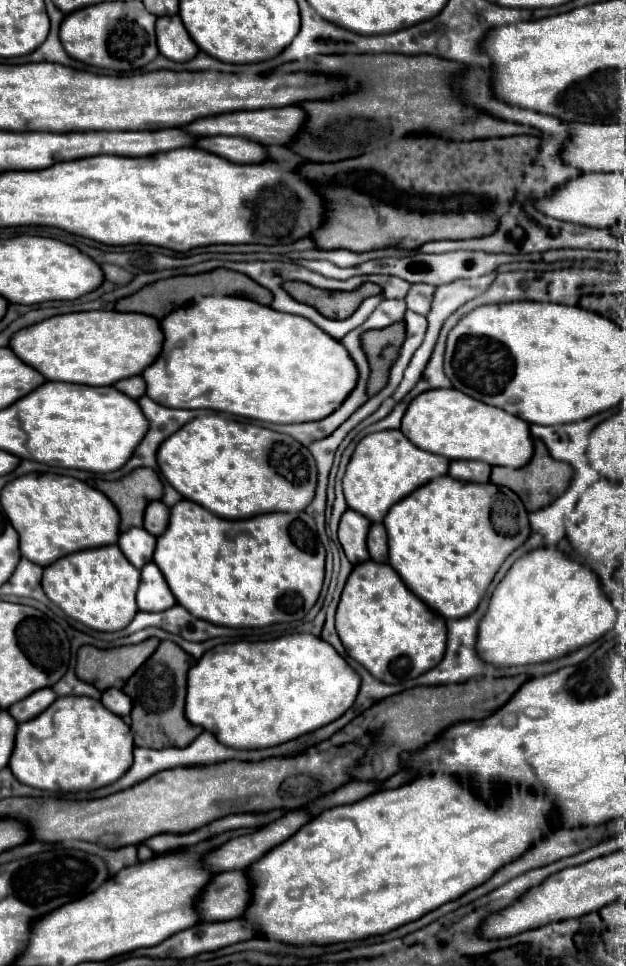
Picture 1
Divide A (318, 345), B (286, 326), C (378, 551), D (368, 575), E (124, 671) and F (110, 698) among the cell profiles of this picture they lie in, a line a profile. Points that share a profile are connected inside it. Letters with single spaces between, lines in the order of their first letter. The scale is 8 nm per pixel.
A B
C
D
E
F

